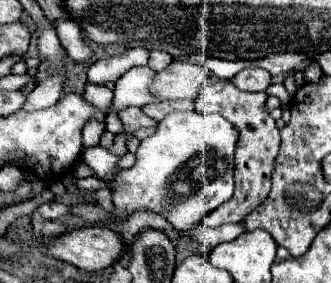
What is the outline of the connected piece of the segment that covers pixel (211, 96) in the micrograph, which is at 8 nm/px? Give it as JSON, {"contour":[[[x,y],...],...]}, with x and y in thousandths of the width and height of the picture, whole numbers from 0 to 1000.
{"contour":[[[656,283],[644,297],[619,297],[589,346],[589,382],[607,403],[656,396],[680,410],[722,466],[728,466],[728,509],[716,509],[716,608],[710,608],[710,693],[704,707],[686,707],[668,721],[668,735],[650,735],[619,763],[619,792],[637,806],[674,799],[674,792],[716,792],[734,784],[752,749],[764,749],[782,721],[795,721],[819,678],[819,601],[825,565],[843,530],[843,459],[831,445],[831,424],[801,389],[801,325],[734,325],[716,318],[698,283]]]}

